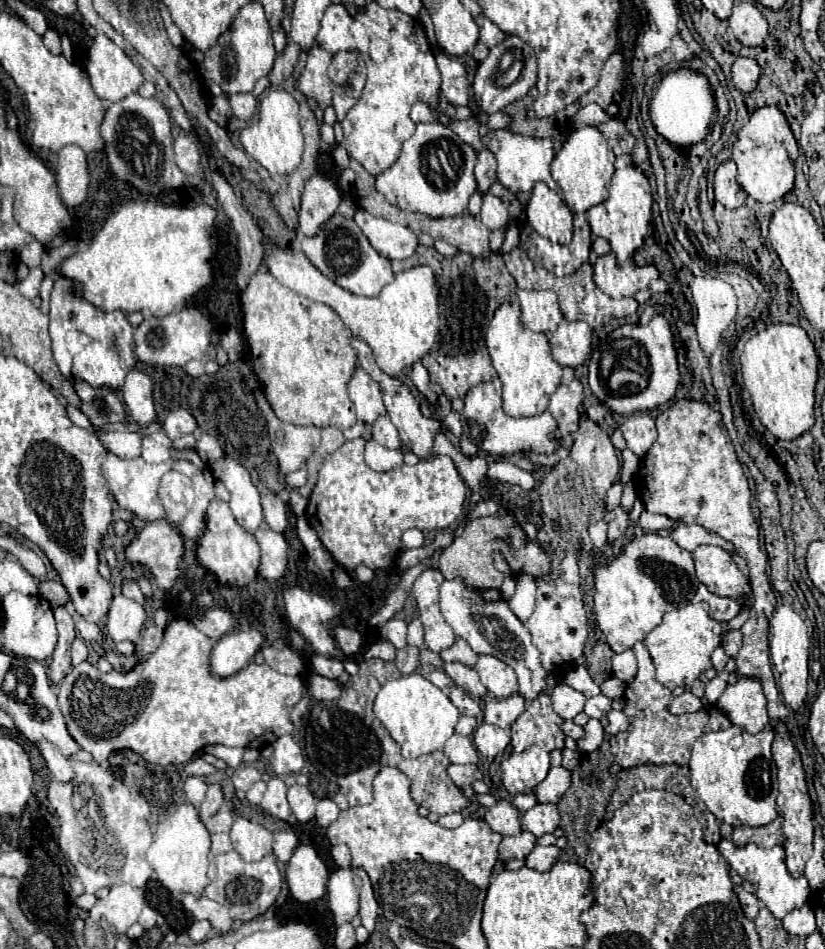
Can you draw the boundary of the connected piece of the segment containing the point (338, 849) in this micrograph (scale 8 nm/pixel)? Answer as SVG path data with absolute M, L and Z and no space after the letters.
M345 844L333 846L333 848L331 848L331 856L333 856L333 860L335 860L341 868L349 868L349 866L351 866L351 854L349 854L349 848L347 848Z

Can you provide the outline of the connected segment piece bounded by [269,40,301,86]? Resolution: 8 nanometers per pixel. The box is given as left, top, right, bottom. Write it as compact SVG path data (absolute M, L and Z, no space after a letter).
M289 40L285 50L281 54L277 54L275 66L269 74L269 80L271 80L273 86L281 86L285 82L285 78L293 74L295 66L297 66L297 60L299 60L299 52L301 52L299 44L293 44L293 40Z

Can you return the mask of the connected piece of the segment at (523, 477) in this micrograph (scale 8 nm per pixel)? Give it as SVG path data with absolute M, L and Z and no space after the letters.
M488 456L489 462L489 478L501 482L509 482L509 484L517 484L523 490L533 490L535 488L535 478L533 474L517 468L513 464L513 460L507 462L497 462L493 456Z

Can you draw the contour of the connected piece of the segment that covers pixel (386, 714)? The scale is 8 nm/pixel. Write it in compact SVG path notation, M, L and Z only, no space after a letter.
M419 672L387 682L375 698L373 712L389 730L391 738L401 746L401 754L405 758L415 758L419 754L443 748L447 738L453 734L453 728L457 728L457 722L463 716L453 706L449 696L443 694L437 686L433 686Z

